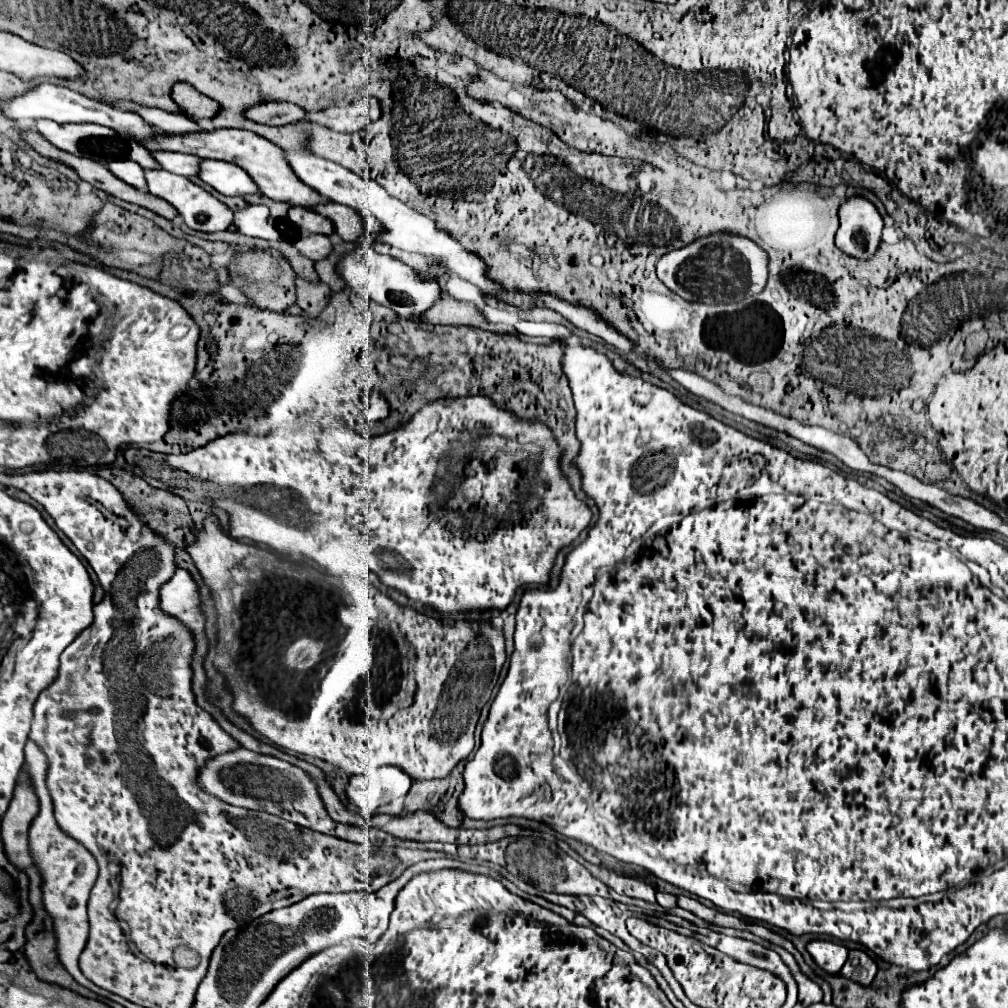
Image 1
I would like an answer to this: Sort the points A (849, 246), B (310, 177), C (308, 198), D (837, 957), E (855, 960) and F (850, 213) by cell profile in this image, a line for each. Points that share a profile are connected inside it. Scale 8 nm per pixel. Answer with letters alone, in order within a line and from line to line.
A F
B
C
D
E

